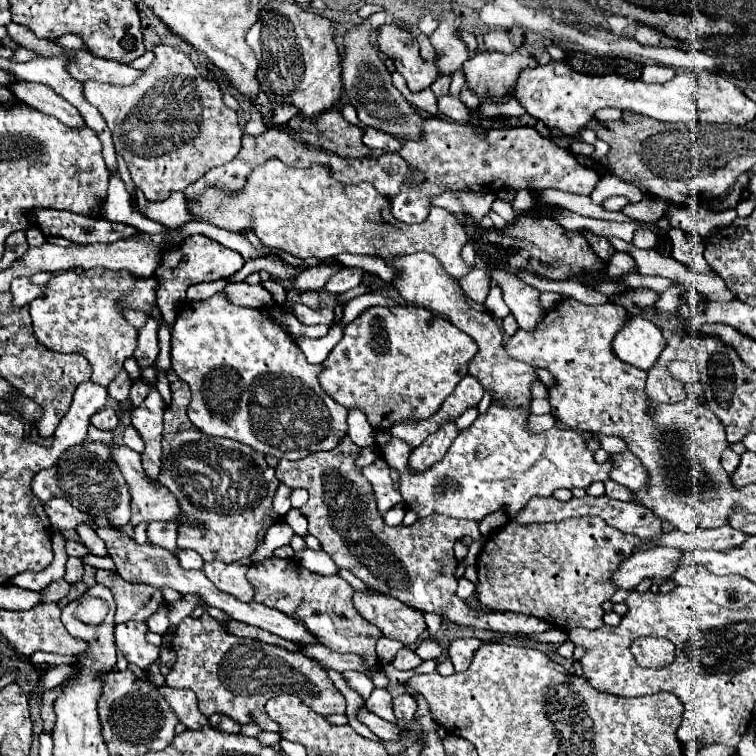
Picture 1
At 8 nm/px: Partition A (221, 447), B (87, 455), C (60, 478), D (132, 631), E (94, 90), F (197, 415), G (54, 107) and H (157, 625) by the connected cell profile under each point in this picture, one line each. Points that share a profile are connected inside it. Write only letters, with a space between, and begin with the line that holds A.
A
B C
D
E
F
G
H

